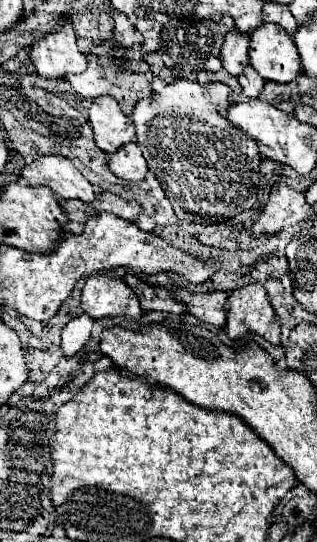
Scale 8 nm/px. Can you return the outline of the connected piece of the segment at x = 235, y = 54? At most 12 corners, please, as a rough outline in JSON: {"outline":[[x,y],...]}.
{"outline":[[231,29],[221,47],[223,67],[235,77],[249,63],[249,35]]}

